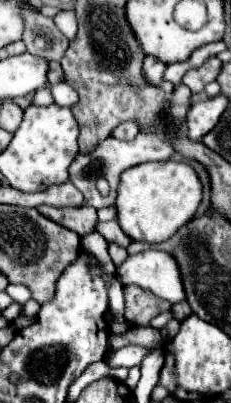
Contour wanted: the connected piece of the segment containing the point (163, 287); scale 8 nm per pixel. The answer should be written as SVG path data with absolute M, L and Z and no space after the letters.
M144 250L128 256L128 260L116 268L116 278L124 286L136 284L140 288L148 288L152 294L168 300L170 304L186 300L182 272L178 270L178 262L174 262L170 252Z

